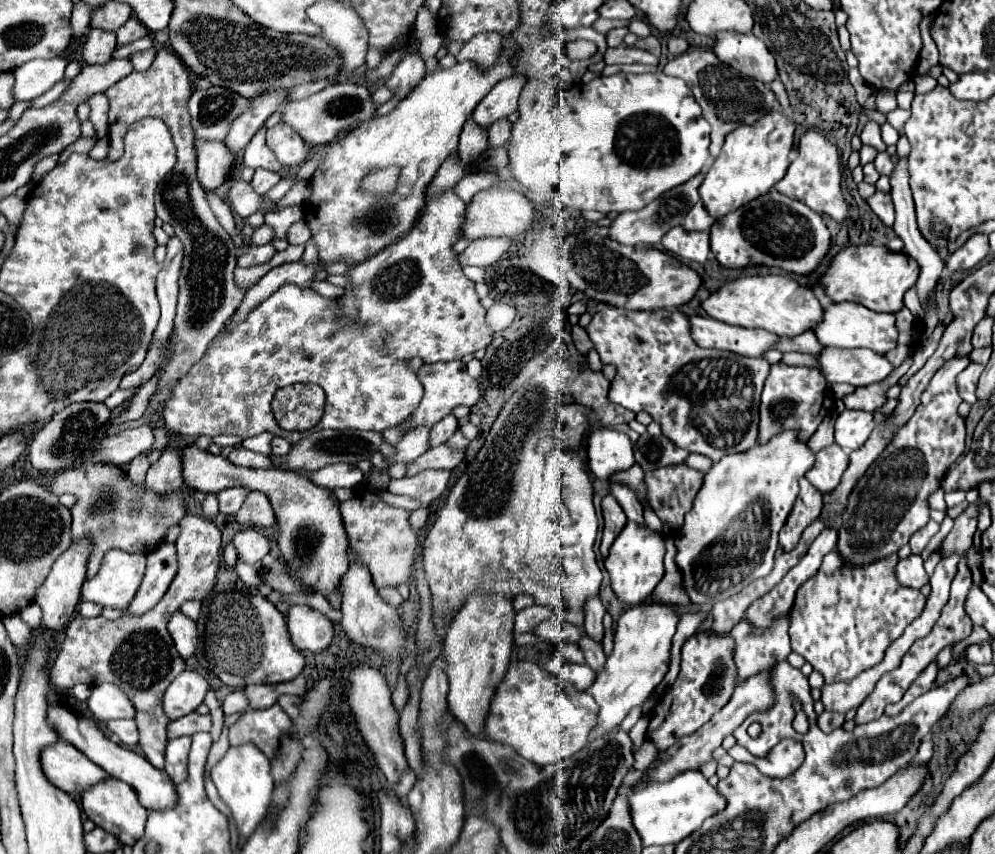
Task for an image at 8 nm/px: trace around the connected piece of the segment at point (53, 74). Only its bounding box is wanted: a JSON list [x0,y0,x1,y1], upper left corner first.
[14,57,64,101]

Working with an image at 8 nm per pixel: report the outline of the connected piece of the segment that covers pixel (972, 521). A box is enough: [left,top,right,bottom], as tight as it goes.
[938,505,978,557]

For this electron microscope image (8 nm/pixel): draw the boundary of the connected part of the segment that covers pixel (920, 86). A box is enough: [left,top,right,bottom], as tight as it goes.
[914,75,936,93]

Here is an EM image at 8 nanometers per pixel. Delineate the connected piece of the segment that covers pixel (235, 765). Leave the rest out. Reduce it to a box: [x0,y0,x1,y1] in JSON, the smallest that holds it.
[212,745,274,835]

